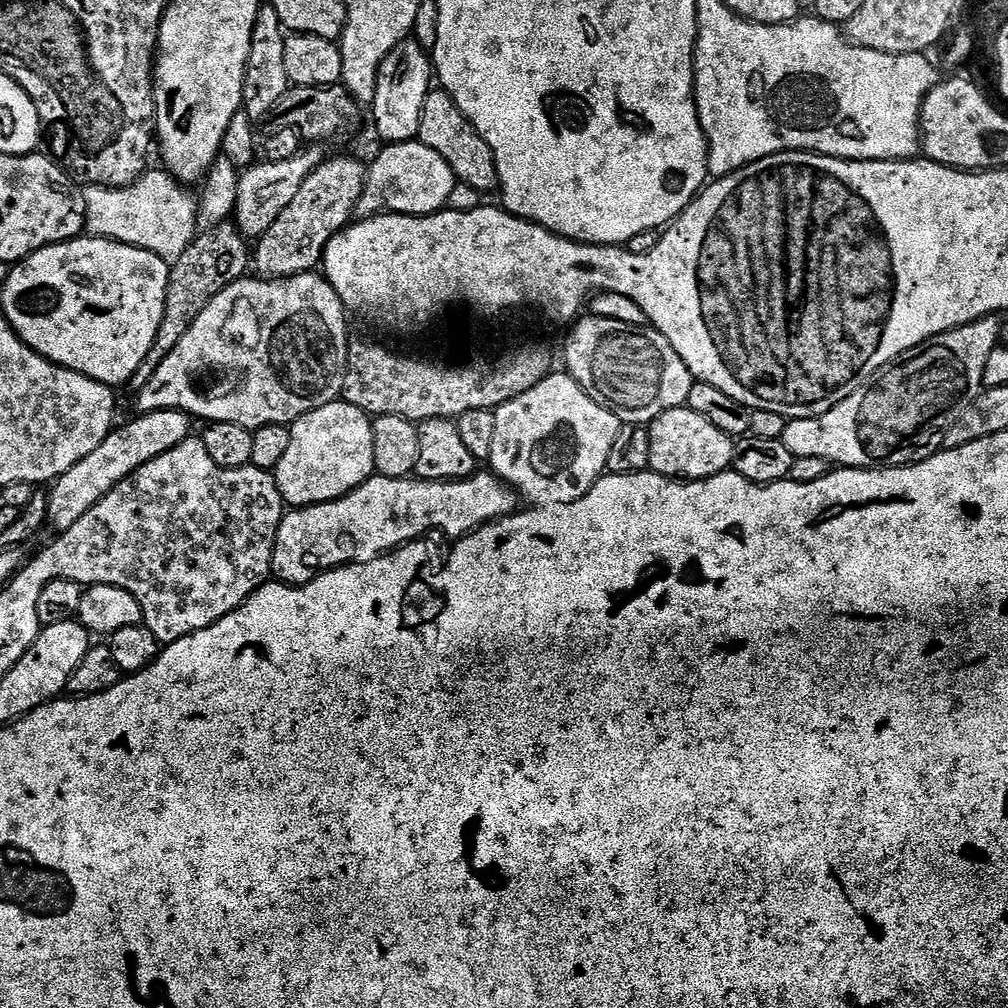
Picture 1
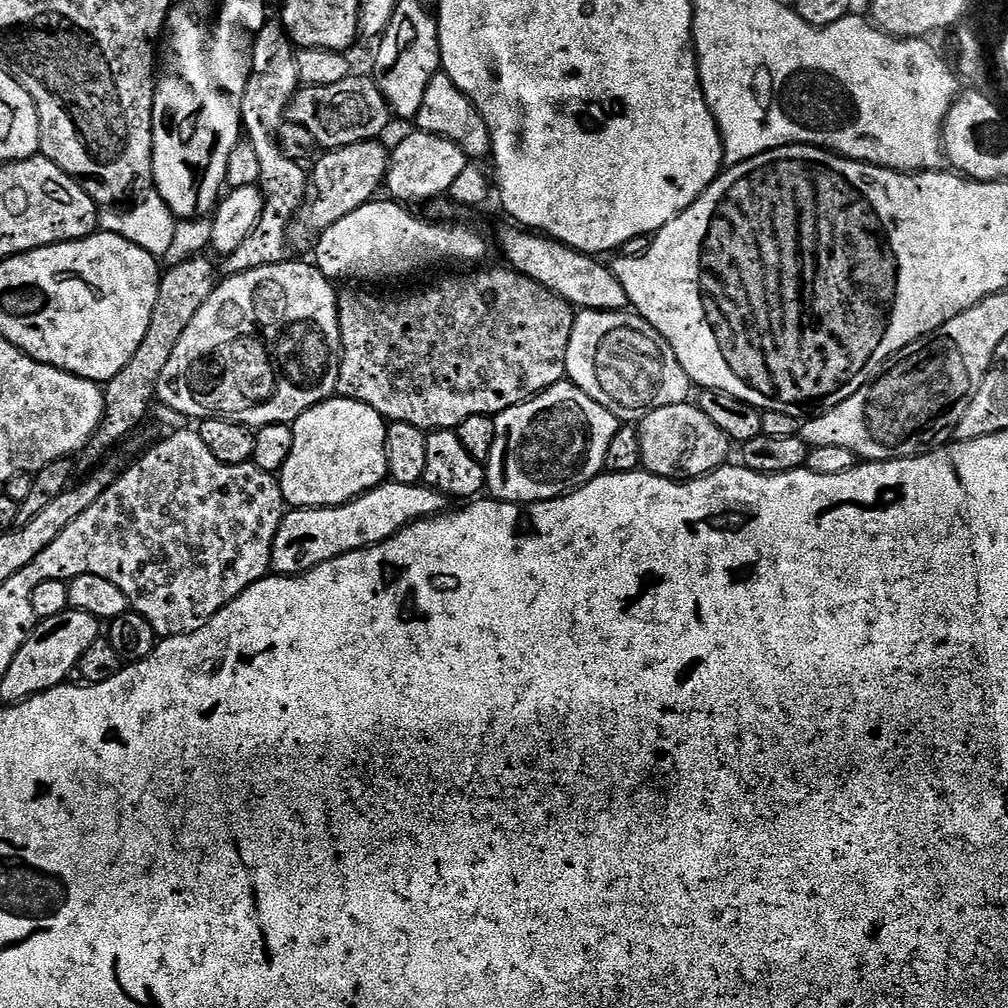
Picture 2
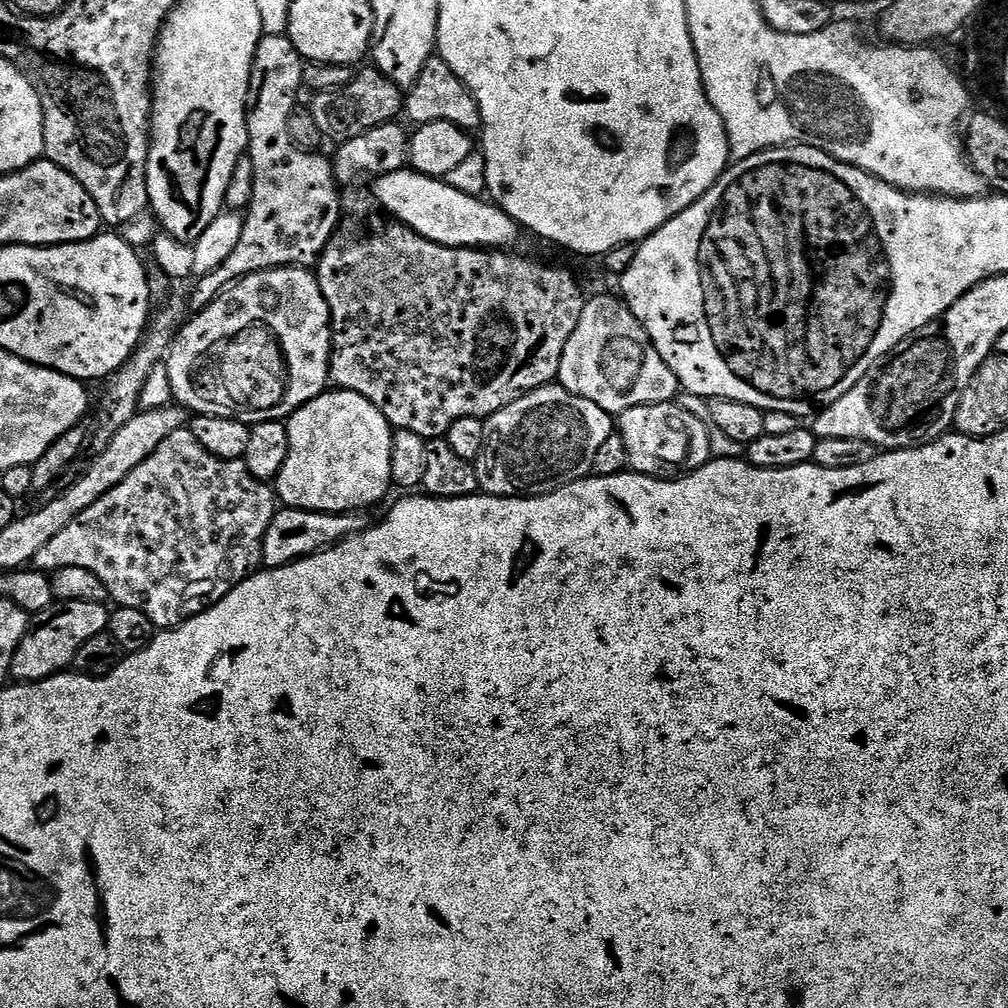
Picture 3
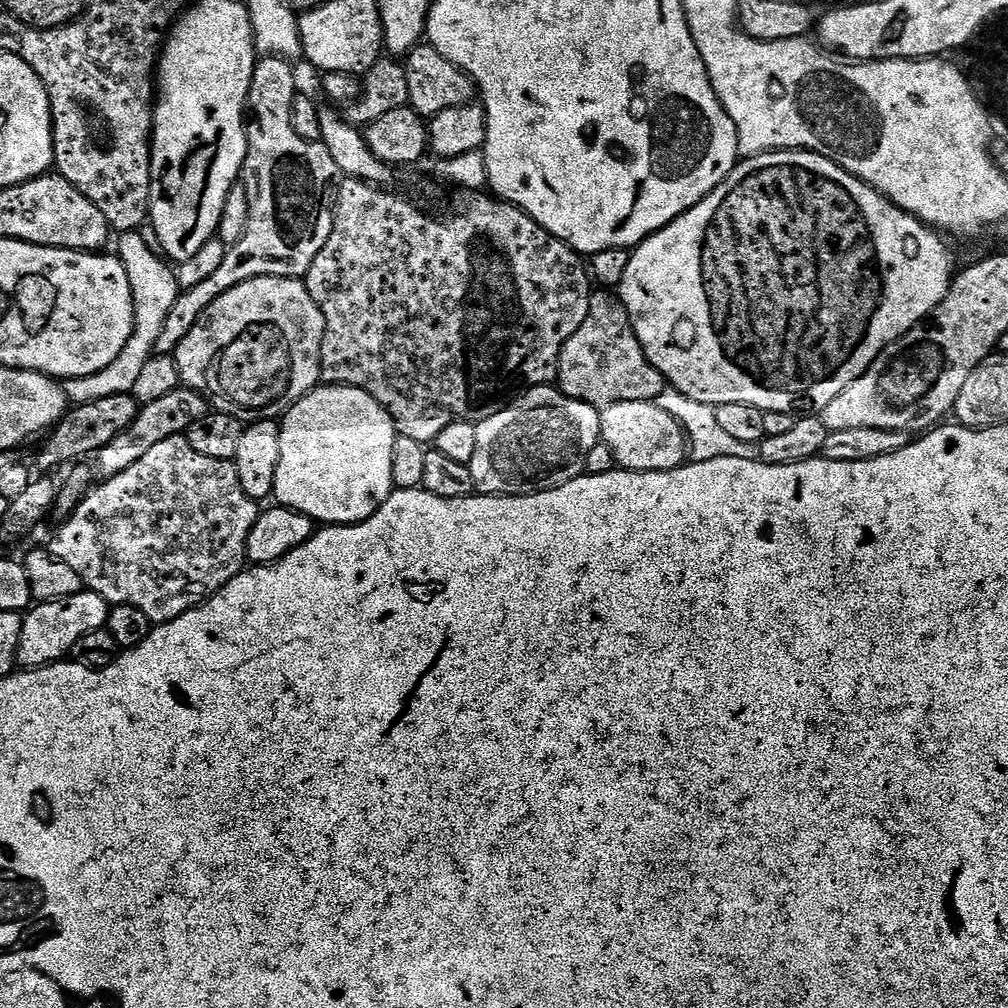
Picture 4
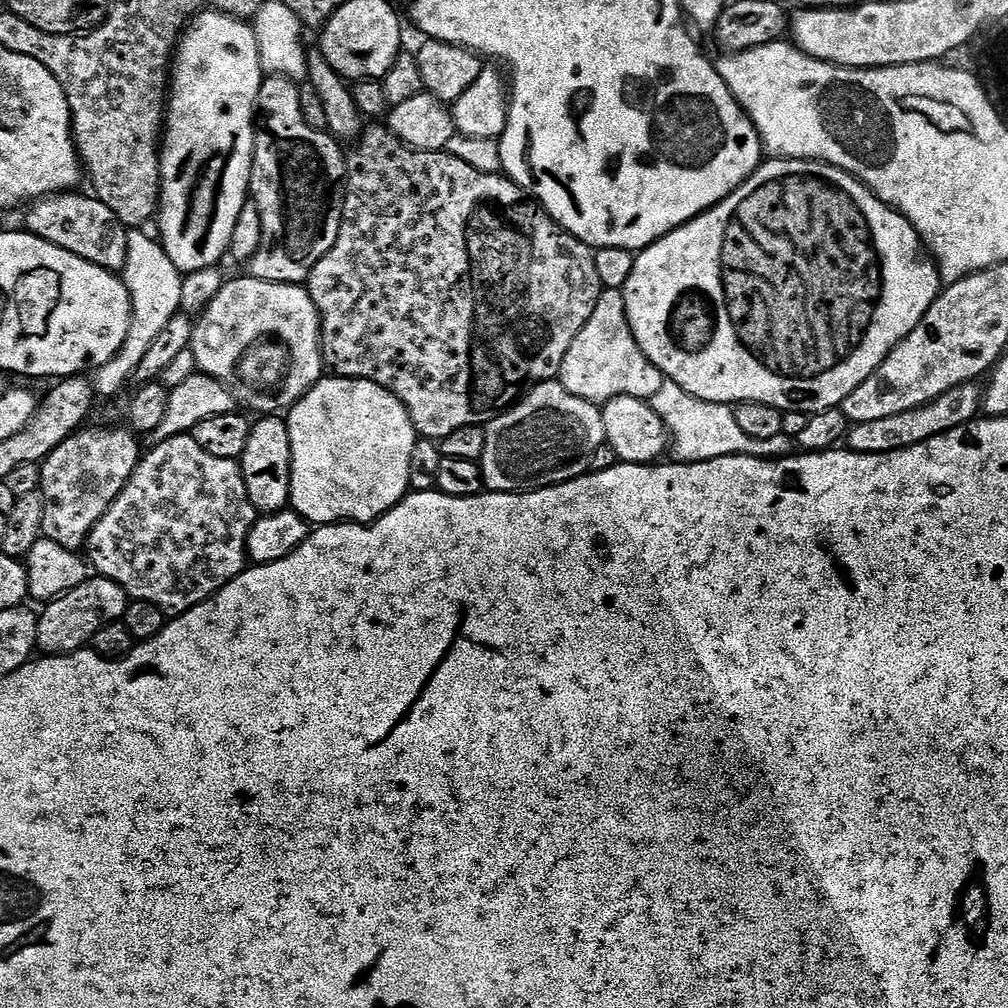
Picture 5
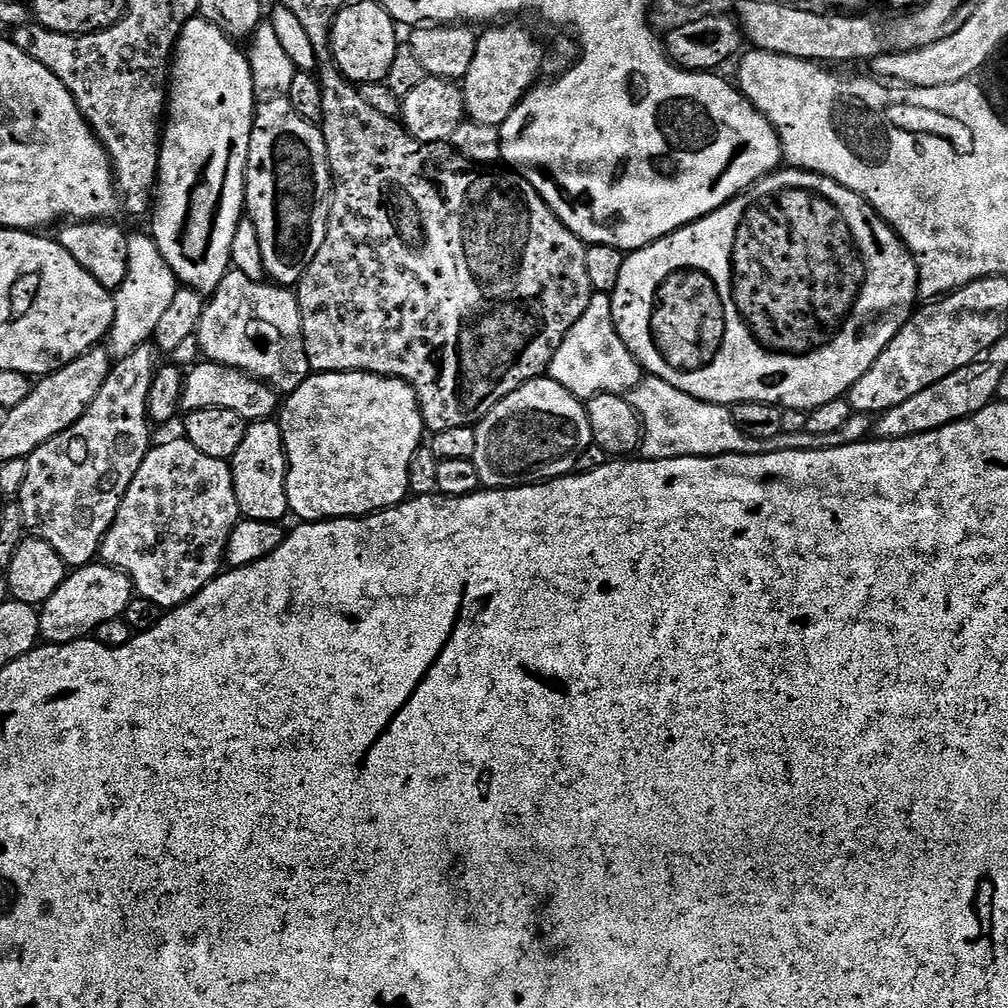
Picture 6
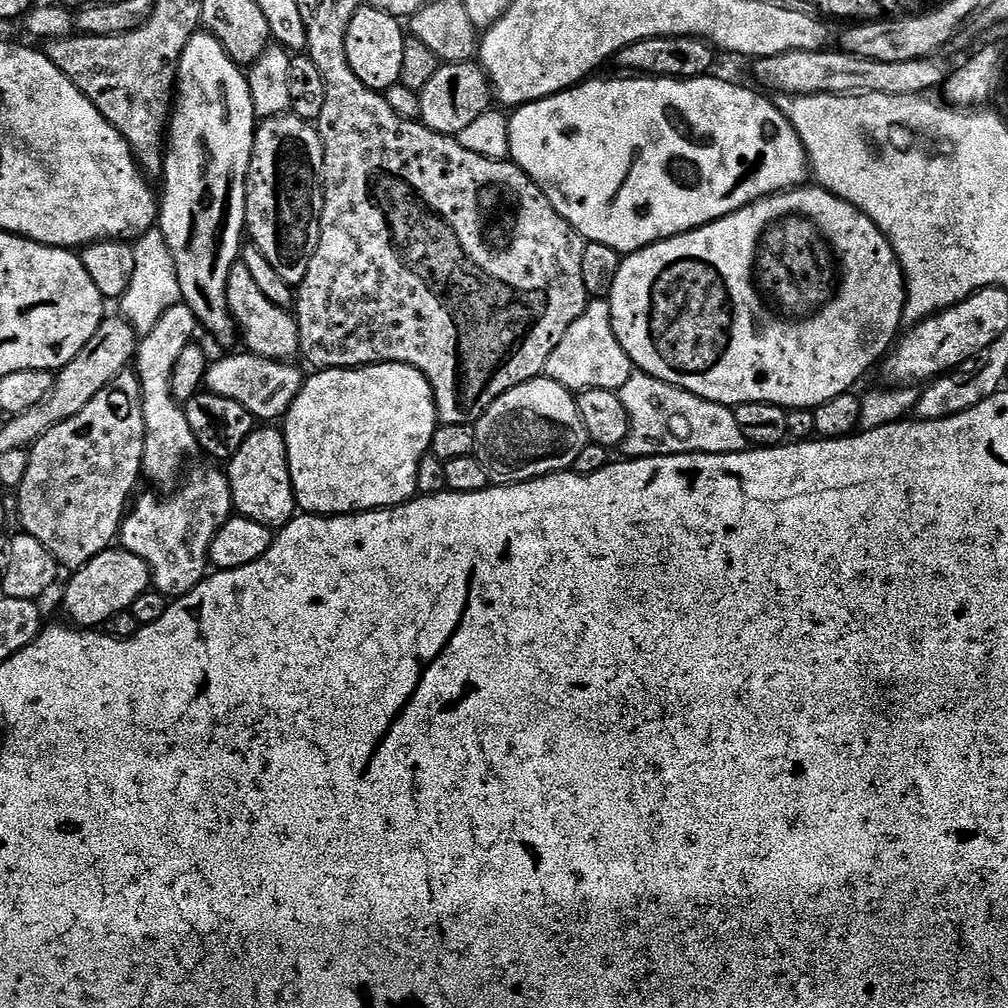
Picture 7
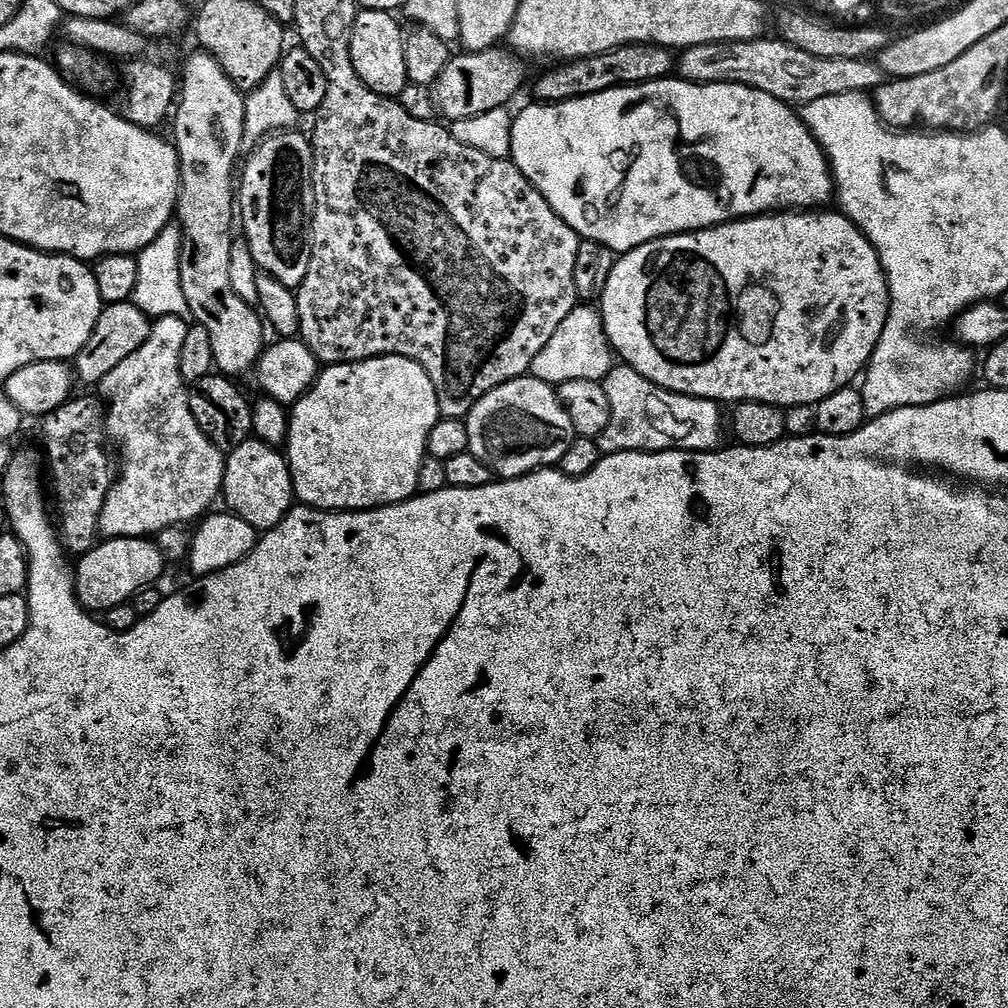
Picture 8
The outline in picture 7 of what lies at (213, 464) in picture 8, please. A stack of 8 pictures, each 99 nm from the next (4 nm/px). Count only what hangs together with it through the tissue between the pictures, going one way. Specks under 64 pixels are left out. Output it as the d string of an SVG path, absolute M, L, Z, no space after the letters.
M181 302L166 310L162 318L158 318L154 330L146 333L136 349L134 371L140 380L140 401L144 411L142 472L156 484L166 484L172 479L175 481L185 467L184 459L191 452L197 451L194 430L190 430L190 422L186 422L181 401L175 400L170 390L174 362L178 362L178 354L182 354L182 350L186 350L186 346L193 343L195 336L192 335L195 332L198 332L196 315L188 304Z

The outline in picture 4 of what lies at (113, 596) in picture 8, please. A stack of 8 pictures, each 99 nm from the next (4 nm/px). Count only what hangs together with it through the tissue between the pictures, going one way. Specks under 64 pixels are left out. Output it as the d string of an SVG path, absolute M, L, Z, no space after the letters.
M85 590L61 600L49 600L35 605L23 617L24 629L20 639L19 663L25 669L41 668L63 661L73 651L77 642L91 632L101 631L108 623L110 605L98 593Z

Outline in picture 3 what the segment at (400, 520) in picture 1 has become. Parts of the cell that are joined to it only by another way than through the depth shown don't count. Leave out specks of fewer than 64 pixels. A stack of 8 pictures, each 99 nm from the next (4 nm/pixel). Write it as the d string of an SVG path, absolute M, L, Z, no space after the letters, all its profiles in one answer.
M281 507L275 513L270 526L264 531L264 568L281 568L301 560L304 556L313 556L323 548L330 548L339 540L353 536L356 532L364 531L366 521L360 514L337 514L335 512L307 512L305 508Z

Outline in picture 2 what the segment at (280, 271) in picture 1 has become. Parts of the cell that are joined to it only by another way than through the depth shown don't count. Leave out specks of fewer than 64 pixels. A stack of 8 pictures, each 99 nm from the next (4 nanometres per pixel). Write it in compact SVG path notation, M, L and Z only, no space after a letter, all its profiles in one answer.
M379 139L358 142L325 151L310 172L312 193L300 205L288 228L288 241L291 247L308 249L319 240L321 234L338 219L344 218L358 206L367 204L381 191L388 174L389 149L380 145Z

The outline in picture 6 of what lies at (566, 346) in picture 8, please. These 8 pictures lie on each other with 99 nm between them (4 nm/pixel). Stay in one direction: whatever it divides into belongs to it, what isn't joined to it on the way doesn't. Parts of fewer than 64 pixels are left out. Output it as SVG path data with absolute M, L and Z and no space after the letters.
M598 292L590 298L586 314L582 314L582 318L570 326L562 346L558 346L547 375L582 402L590 401L598 394L624 396L638 386L642 369L614 326L612 297L609 293Z

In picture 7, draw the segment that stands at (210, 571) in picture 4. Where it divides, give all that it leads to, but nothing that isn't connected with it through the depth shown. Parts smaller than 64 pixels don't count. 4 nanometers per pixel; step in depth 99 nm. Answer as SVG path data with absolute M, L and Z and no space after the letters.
M190 468L183 473L177 492L169 496L137 495L120 523L119 547L146 564L151 587L165 598L184 596L205 579L210 568L208 546L234 512L227 475L216 468Z

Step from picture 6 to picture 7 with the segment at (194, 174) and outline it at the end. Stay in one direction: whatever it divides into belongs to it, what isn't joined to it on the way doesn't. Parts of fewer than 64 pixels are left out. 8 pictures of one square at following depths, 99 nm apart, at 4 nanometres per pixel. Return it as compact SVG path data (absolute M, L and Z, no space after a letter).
M203 30L197 31L196 35L190 38L190 42L186 42L186 46L180 55L180 65L176 67L174 103L170 113L170 123L166 129L166 151L164 152L164 175L162 177L164 196L162 192L158 200L158 231L164 236L166 246L174 258L181 301L190 306L190 310L196 315L197 325L203 331L205 328L206 331L213 332L224 344L230 343L232 336L234 340L234 326L231 313L228 311L228 275L230 274L234 261L242 252L240 235L243 237L246 232L246 225L244 223L244 190L240 181L242 176L241 170L247 169L250 158L252 157L252 138L256 134L257 127L258 117L252 105L252 99L250 98L250 86L248 85L248 77L245 69L232 61L230 54L226 54L223 46L209 32Z

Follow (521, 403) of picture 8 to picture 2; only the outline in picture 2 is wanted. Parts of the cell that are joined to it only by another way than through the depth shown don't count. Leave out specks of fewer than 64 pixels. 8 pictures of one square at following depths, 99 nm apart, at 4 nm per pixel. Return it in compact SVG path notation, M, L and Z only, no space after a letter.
M570 382L550 386L523 404L499 412L494 419L494 442L486 461L486 488L495 499L503 500L505 504L537 504L543 500L557 500L559 496L566 496L595 480L604 472L606 450L622 426L617 413L598 406L594 398Z

